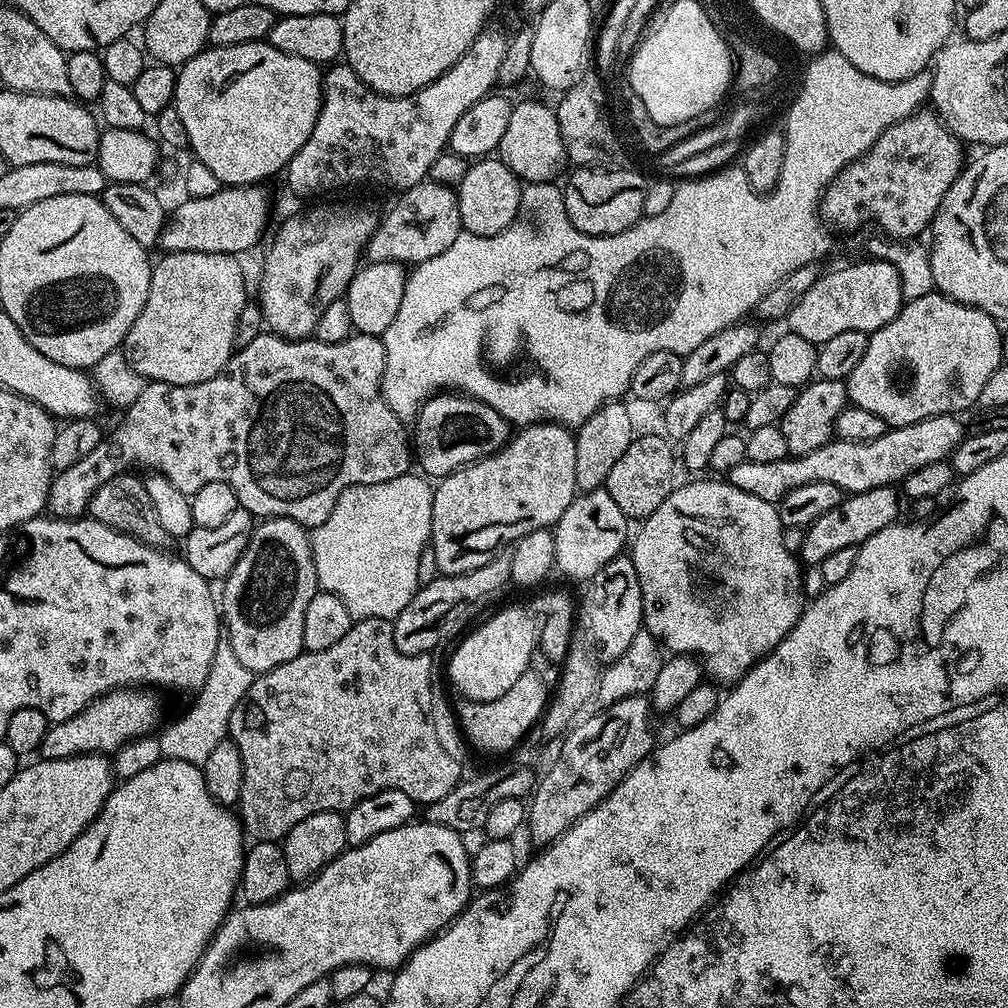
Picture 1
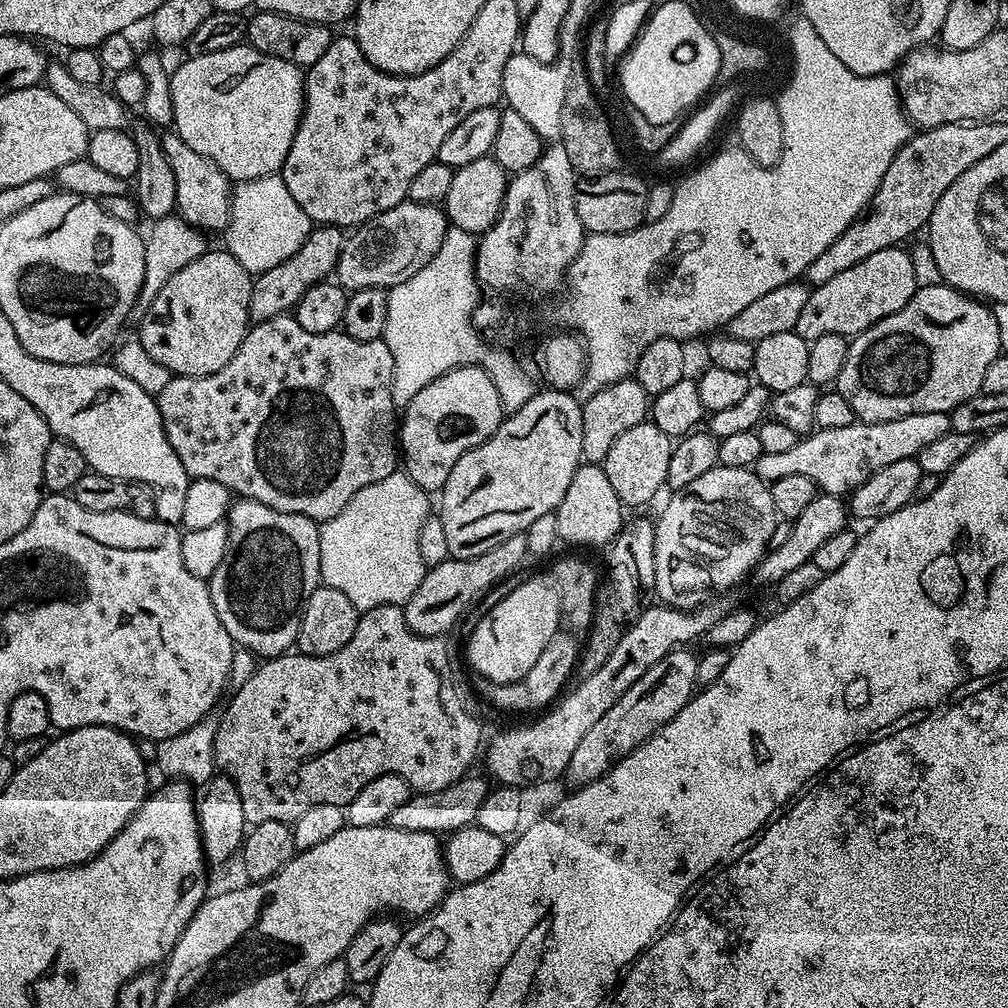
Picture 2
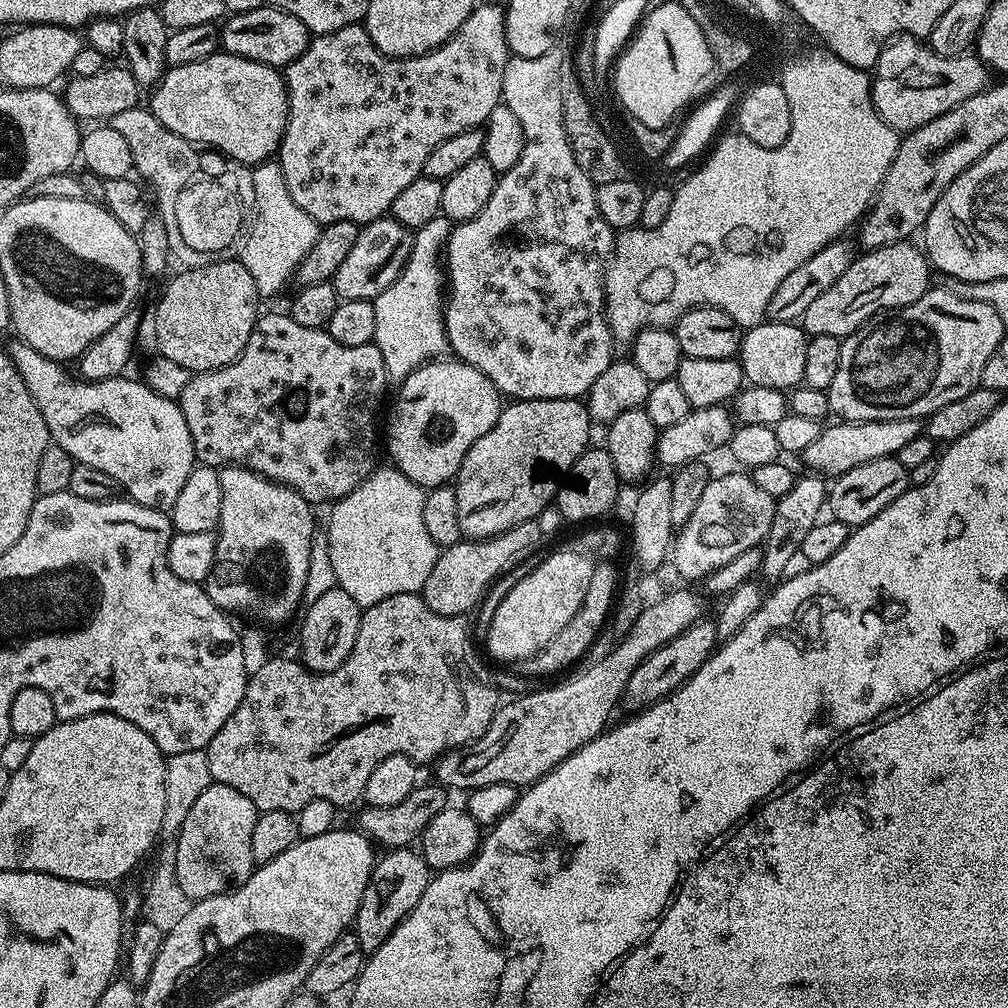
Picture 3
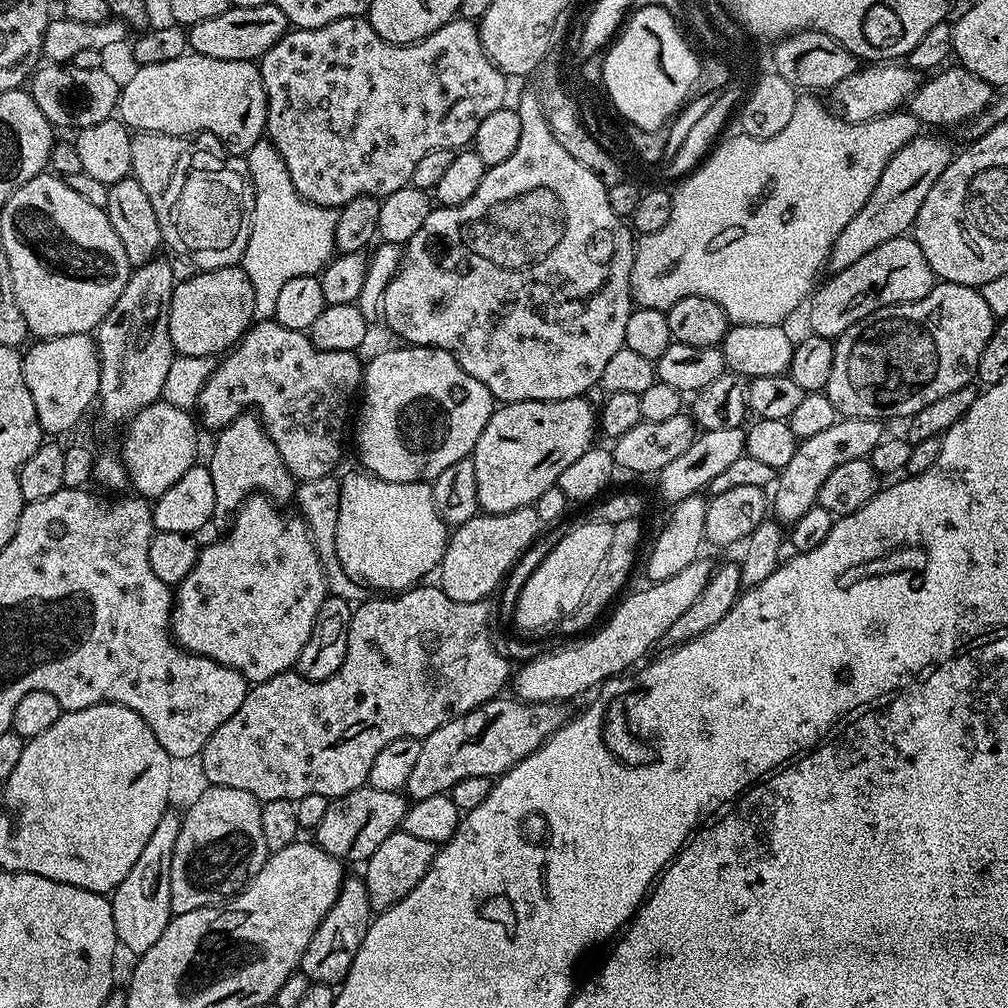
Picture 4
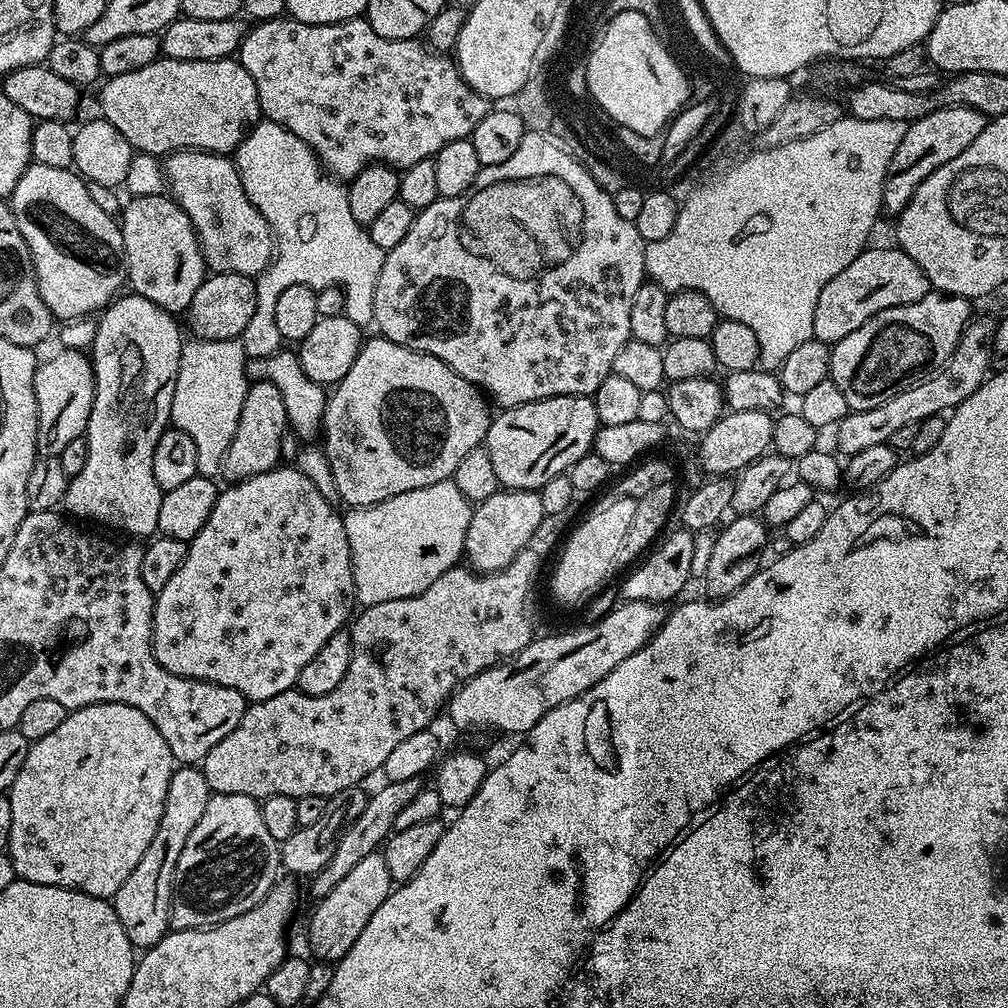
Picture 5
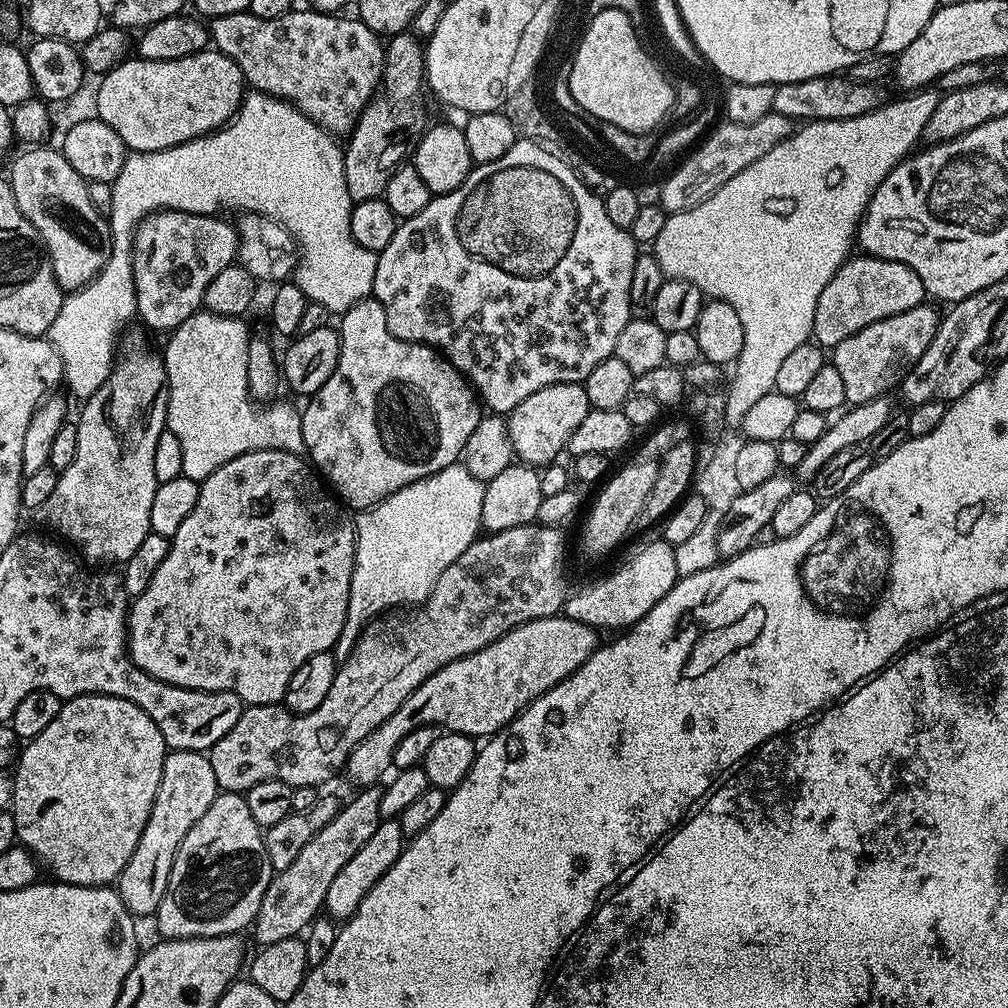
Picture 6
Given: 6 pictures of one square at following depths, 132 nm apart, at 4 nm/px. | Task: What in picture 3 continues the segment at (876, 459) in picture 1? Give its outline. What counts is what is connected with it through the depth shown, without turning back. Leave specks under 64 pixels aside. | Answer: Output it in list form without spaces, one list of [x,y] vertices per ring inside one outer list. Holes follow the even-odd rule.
[[[902,418],[901,420],[862,420],[859,422],[832,422],[829,426],[821,427],[818,438],[806,446],[802,453],[805,469],[816,474],[823,474],[828,478],[841,476],[846,470],[854,470],[854,466],[862,466],[862,462],[874,462],[874,458],[896,456],[912,441],[915,436],[921,435],[920,420]]]

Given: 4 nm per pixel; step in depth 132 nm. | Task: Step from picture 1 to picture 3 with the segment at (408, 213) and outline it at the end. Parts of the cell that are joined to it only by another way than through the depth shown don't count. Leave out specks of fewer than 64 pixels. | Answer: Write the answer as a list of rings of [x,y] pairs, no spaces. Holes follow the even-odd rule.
[[[391,215],[363,225],[358,234],[358,242],[350,246],[350,254],[342,261],[342,266],[333,274],[330,283],[336,288],[340,300],[375,301],[386,286],[390,286],[400,276],[412,253],[413,233],[406,226],[392,219]]]

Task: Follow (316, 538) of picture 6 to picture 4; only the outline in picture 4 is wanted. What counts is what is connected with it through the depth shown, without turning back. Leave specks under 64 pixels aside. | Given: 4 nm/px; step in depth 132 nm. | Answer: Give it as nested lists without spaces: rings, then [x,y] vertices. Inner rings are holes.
[[[253,494],[240,505],[225,540],[199,549],[194,570],[175,589],[172,635],[185,652],[205,656],[244,675],[255,686],[295,669],[306,642],[330,593],[322,562],[312,545],[308,526],[299,515],[284,517],[263,494]]]

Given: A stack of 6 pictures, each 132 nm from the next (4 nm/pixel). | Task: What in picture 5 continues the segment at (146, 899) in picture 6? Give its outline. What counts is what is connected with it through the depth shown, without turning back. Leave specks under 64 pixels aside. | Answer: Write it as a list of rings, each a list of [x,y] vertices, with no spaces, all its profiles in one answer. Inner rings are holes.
[[[180,766],[173,771],[170,786],[166,790],[162,822],[158,822],[154,842],[146,846],[142,862],[134,866],[130,878],[122,882],[114,897],[118,922],[122,922],[122,930],[126,930],[126,938],[130,938],[133,949],[153,948],[170,931],[168,919],[172,909],[174,866],[178,862],[178,854],[182,854],[182,846],[186,846],[186,838],[190,838],[190,830],[198,826],[198,818],[202,818],[203,812],[206,811],[209,795],[208,783],[199,767]]]

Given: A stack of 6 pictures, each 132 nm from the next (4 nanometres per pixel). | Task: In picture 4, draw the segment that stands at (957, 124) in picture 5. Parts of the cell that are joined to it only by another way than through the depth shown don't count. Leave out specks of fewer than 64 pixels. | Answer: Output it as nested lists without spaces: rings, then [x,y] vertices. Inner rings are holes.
[[[917,134],[910,143],[902,146],[902,150],[898,150],[898,154],[890,158],[890,162],[886,162],[886,170],[882,170],[878,186],[874,186],[862,210],[858,210],[846,231],[836,239],[830,257],[833,269],[839,270],[858,262],[862,254],[870,254],[870,250],[882,246],[882,242],[890,242],[896,236],[905,235],[915,225],[918,210],[922,210],[922,202],[926,202],[926,194],[930,194],[930,186],[938,182],[942,170],[950,166],[954,155],[954,148],[946,141],[924,135]]]

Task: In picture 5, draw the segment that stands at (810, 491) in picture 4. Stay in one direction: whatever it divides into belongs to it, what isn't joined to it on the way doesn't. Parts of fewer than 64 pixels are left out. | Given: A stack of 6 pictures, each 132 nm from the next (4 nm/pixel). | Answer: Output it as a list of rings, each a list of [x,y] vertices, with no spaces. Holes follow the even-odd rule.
[[[969,319],[964,326],[964,333],[960,335],[954,354],[944,363],[942,370],[921,380],[918,384],[913,384],[911,388],[894,394],[894,398],[882,402],[882,406],[874,406],[874,410],[849,411],[834,428],[836,440],[844,451],[843,455],[853,456],[862,446],[887,444],[890,434],[895,434],[902,426],[917,425],[926,418],[947,413],[962,402],[966,402],[966,398],[970,398],[970,394],[978,391],[990,375],[990,369],[994,364],[993,331],[993,321]]]

